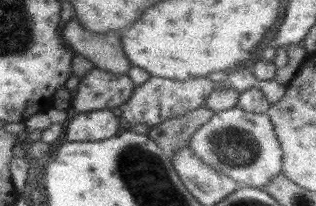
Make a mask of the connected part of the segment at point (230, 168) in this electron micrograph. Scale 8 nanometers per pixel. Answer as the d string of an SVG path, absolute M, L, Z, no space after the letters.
M238 106L218 111L191 135L188 147L204 164L242 187L262 189L282 172L282 148L267 113L248 112Z

